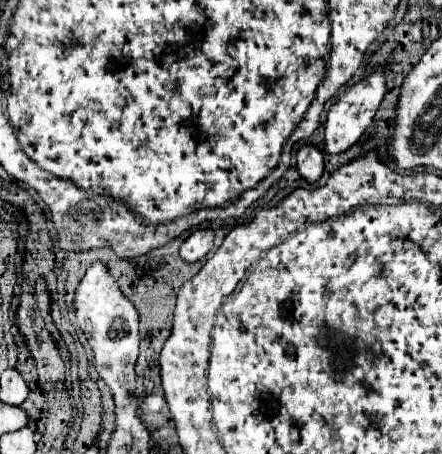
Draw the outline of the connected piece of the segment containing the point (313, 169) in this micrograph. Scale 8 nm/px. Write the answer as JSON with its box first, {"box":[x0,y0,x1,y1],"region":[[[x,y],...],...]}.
{"box":[296,144,324,182],"region":[[[316,144],[300,146],[296,154],[296,170],[308,182],[316,182],[324,172],[324,152]]]}

